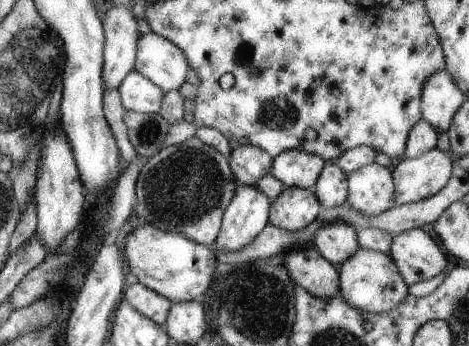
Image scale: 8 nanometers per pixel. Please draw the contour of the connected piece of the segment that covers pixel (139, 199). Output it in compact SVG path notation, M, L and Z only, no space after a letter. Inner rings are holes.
M196 136L163 147L145 160L140 169L135 203L138 217L145 217L147 223L159 229L183 234L211 247L219 235L225 208L239 185L228 161Z

